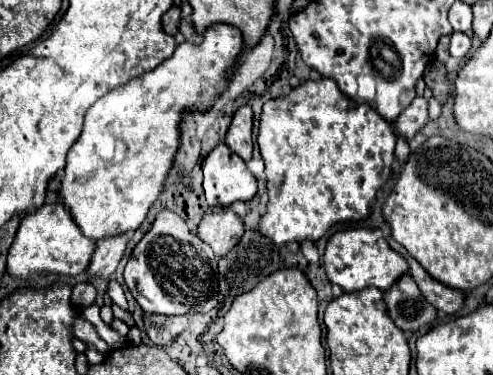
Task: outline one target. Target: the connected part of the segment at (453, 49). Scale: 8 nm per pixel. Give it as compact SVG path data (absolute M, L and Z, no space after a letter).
M453 33L451 43L449 43L449 53L455 59L465 59L471 49L471 39L465 33Z

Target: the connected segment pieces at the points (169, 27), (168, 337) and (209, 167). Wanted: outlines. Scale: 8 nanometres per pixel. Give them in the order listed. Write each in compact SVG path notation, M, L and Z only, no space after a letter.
M173 5L165 15L163 15L163 29L169 35L175 35L179 31L179 19L181 19L181 7Z
M145 315L145 333L159 347L171 345L185 327L187 315Z
M217 145L203 163L203 189L207 203L215 205L231 205L233 201L249 201L257 193L257 179L247 169L245 161L239 155L233 155L227 145Z

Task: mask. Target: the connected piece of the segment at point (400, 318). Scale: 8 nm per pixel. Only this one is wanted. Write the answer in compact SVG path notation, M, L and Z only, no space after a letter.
M403 275L389 291L383 293L389 315L403 331L417 331L437 317L437 309L417 291L411 275Z

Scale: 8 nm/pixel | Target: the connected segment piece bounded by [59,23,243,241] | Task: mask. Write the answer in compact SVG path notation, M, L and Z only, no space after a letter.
M215 23L205 29L203 41L199 45L183 41L181 45L177 45L175 53L161 65L147 71L145 75L139 75L137 79L131 79L123 87L115 87L111 93L93 103L93 107L89 107L83 133L67 155L65 175L59 191L65 207L71 211L75 223L87 237L99 241L107 235L135 233L135 229L145 221L149 207L163 191L167 173L173 167L175 153L181 145L183 113L207 113L213 109L215 101L229 87L229 81L241 63L241 53L241 31L227 23Z

